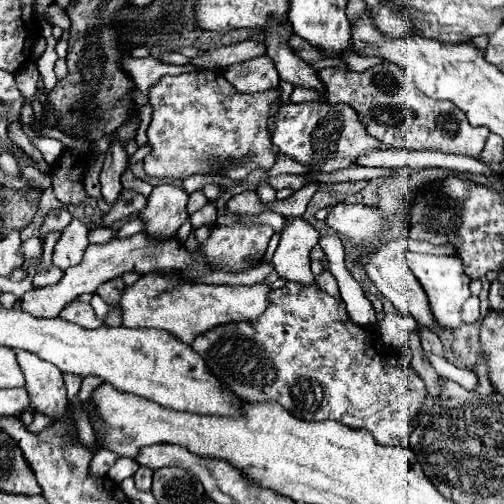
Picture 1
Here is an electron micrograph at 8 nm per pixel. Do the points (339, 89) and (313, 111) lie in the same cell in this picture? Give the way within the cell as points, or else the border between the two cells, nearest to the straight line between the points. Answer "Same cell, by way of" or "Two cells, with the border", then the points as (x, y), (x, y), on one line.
Two cells, with the border (290, 103), (324, 100), (326, 103), (348, 104), (351, 108), (354, 108), (354, 111), (359, 115), (360, 121), (365, 124), (366, 131), (382, 143)

